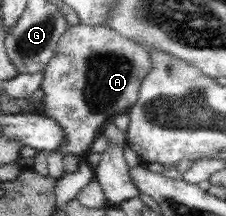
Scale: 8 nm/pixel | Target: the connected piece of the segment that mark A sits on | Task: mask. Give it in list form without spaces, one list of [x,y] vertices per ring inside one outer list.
[[[68,25],[58,40],[53,58],[42,71],[39,88],[43,91],[43,97],[39,113],[61,124],[65,137],[60,151],[68,160],[77,161],[86,158],[90,153],[92,143],[101,135],[106,123],[112,122],[116,115],[126,112],[134,105],[138,97],[138,87],[141,86],[142,79],[153,69],[153,64],[144,48],[118,34],[108,25]]]

